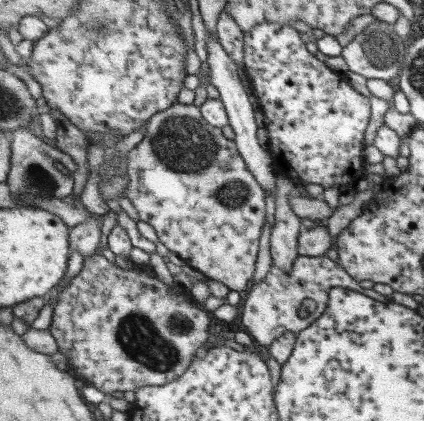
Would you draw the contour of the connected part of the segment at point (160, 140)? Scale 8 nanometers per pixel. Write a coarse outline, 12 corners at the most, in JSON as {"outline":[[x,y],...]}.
{"outline":[[174,103],[128,155],[139,220],[242,292],[266,195],[235,140]]}

